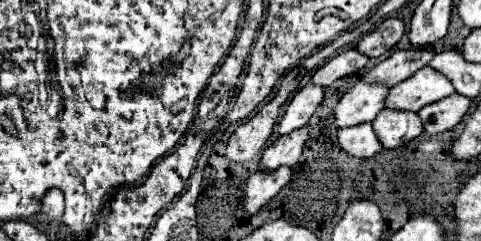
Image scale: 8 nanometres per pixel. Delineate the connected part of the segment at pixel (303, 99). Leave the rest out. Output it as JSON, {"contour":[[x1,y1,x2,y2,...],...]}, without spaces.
{"contour":[[308,82,302,90,298,90,294,94,294,98,290,100,290,104,278,124,278,134,286,136,292,130,306,126,308,120,312,118,314,110,318,108,318,104,322,102,322,96,324,96,324,90,312,82]]}

